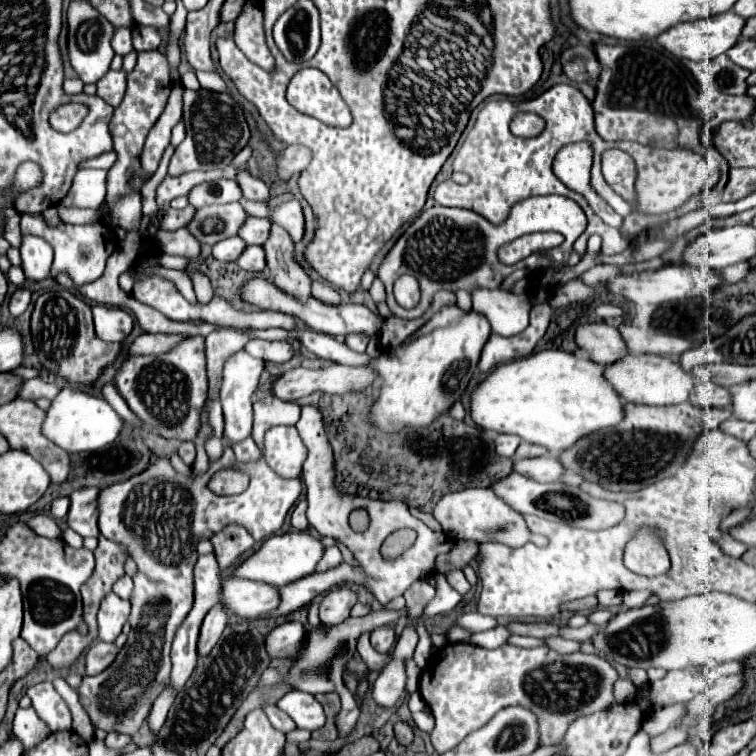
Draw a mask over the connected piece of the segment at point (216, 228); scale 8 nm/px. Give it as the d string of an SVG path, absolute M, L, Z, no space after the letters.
M230 202L224 206L204 206L196 210L194 218L186 224L186 230L200 244L212 246L224 238L236 236L246 218L248 214L238 202Z

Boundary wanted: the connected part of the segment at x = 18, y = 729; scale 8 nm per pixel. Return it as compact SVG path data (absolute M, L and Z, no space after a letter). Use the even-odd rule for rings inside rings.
M32 706L26 709L19 707L13 719L12 734L22 742L22 750L26 752L30 748L36 748L36 744L40 744L40 740L44 740L50 730L36 716Z

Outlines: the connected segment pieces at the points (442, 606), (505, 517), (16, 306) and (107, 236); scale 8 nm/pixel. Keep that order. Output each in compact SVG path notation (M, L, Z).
M436 574L436 596L426 604L424 616L430 618L434 614L448 614L460 602L460 594L446 582L444 574Z
M466 488L446 494L440 498L432 514L452 540L474 540L478 544L500 542L510 548L520 548L530 540L530 530L524 516L518 510L512 510L512 506L508 506L502 498L496 498L492 488Z
M18 288L12 298L10 298L10 314L20 316L30 304L30 290L28 288Z
M22 214L22 232L30 232L36 236L46 238L52 248L54 248L54 266L50 270L50 280L54 280L60 272L68 274L74 284L88 284L98 280L104 274L106 262L116 250L116 234L102 222L86 224L86 226L70 226L70 224L58 224L58 226L48 226L42 214Z

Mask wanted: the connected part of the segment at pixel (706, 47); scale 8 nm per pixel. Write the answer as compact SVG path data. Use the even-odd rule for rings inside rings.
M724 12L720 16L710 16L710 18L700 18L700 20L694 20L694 22L676 24L670 30L666 30L664 34L660 34L658 42L666 50L670 50L676 58L688 58L688 60L704 62L704 60L712 60L712 58L724 54L726 50L730 50L738 42L744 24L746 24L746 20L740 18L738 14Z

